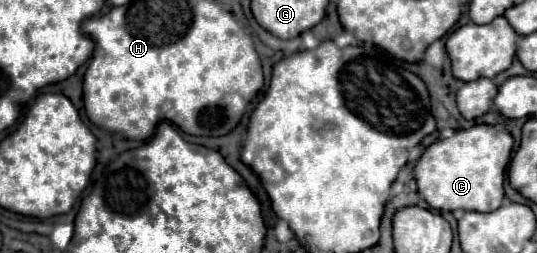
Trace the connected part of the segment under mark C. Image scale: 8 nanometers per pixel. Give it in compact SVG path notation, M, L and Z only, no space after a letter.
M476 124L468 130L458 130L452 138L430 144L414 168L414 178L416 178L420 196L436 210L448 210L448 212L452 210L478 210L478 212L496 210L504 198L504 174L510 162L512 144L514 140L502 124L494 124L494 126Z

